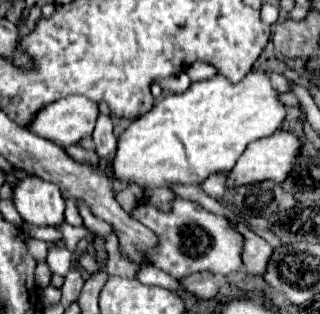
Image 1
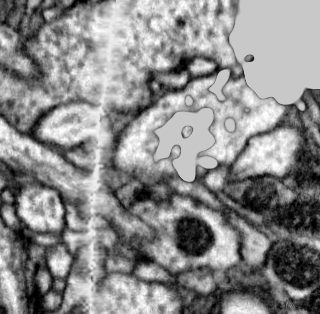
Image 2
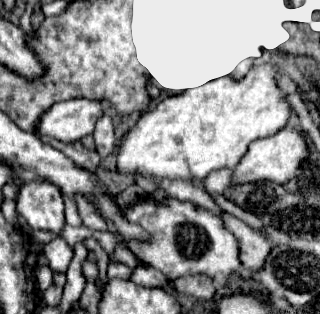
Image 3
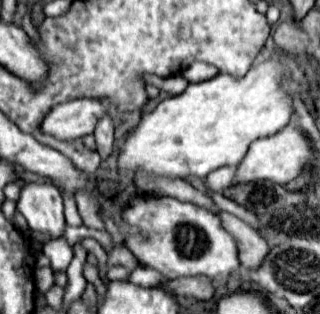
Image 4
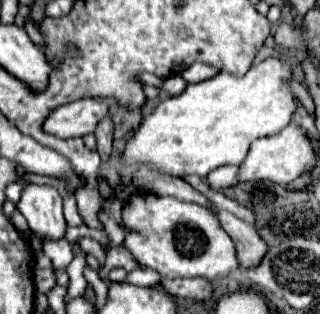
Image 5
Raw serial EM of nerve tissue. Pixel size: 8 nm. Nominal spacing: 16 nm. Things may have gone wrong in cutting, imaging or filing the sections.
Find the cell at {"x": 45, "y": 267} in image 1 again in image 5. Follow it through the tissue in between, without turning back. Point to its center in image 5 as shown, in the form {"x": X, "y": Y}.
{"x": 45, "y": 282}

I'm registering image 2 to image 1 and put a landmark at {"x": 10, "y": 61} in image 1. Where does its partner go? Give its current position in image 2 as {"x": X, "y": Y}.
{"x": 10, "y": 66}

